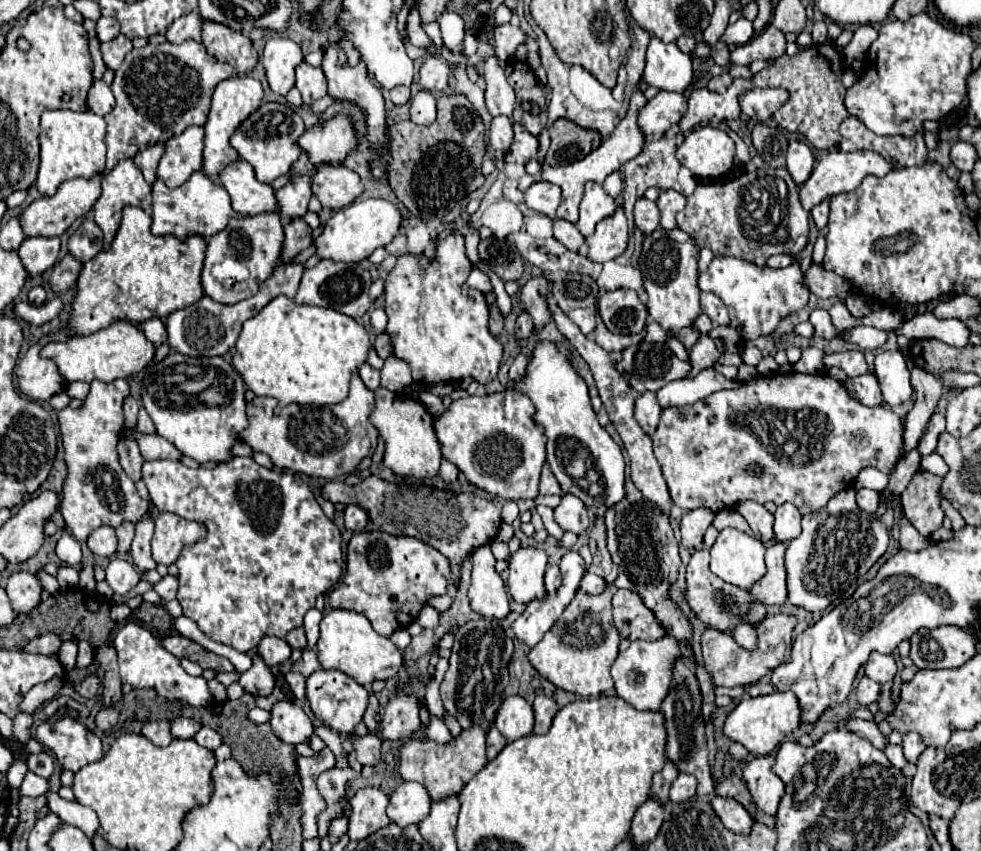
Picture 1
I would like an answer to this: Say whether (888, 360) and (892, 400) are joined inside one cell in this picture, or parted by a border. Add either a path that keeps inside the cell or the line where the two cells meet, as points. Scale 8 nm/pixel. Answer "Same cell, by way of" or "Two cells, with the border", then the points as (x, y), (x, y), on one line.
Same cell, by way of (894, 380)

